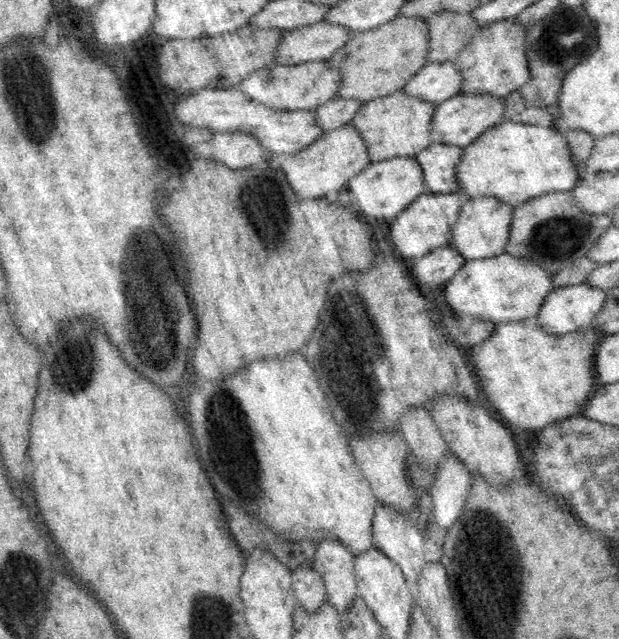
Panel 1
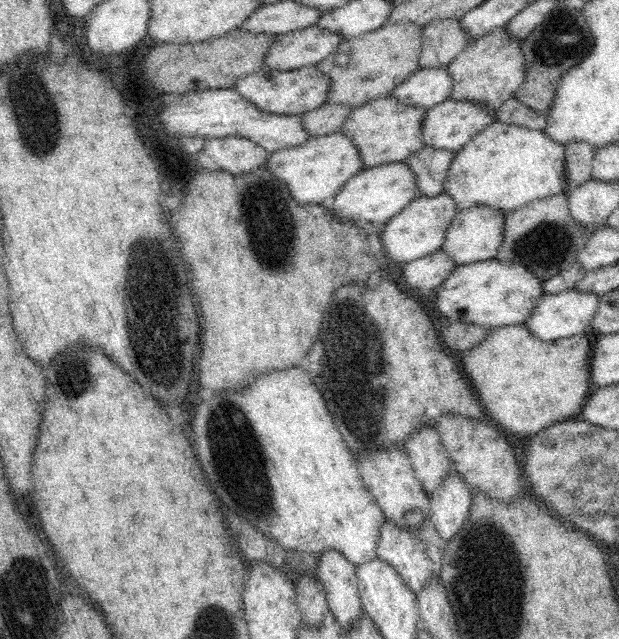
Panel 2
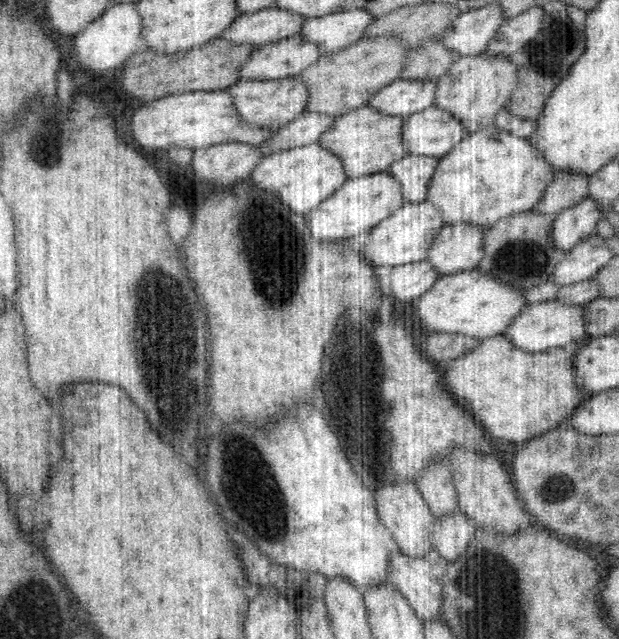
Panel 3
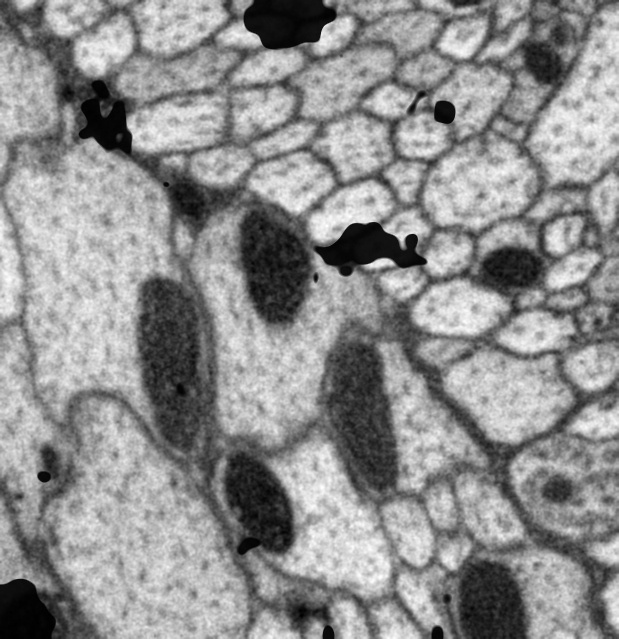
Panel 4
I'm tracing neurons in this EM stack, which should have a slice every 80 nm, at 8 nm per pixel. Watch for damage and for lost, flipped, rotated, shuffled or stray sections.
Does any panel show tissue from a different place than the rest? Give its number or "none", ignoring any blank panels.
none

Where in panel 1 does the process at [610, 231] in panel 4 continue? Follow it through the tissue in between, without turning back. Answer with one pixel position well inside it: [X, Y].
[609, 154]

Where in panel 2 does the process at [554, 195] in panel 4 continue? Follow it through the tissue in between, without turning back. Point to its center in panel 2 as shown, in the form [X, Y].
[579, 157]

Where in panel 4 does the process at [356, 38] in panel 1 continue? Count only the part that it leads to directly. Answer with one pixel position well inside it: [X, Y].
[329, 88]

